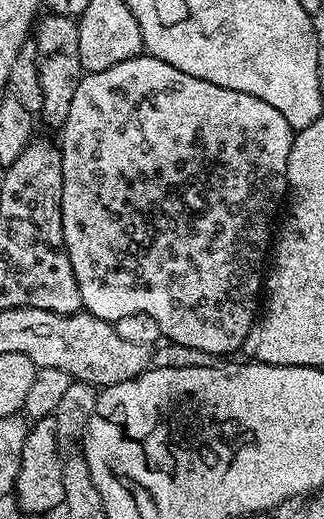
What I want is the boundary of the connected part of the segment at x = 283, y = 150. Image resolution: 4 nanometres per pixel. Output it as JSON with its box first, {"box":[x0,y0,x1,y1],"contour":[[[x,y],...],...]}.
{"box":[58,54,294,358],"contour":[[[141,54],[126,62],[118,62],[118,66],[110,66],[106,70],[81,75],[78,90],[74,90],[74,102],[70,102],[70,114],[66,114],[66,122],[63,128],[59,129],[58,143],[62,158],[62,198],[60,205],[62,206],[64,249],[68,252],[70,266],[74,270],[74,278],[78,282],[78,294],[83,311],[109,322],[114,322],[118,318],[126,318],[126,314],[148,314],[150,318],[154,318],[154,322],[158,322],[160,335],[165,341],[190,346],[193,350],[202,350],[206,354],[214,354],[218,358],[227,357],[224,356],[227,352],[239,353],[243,349],[246,334],[250,334],[250,326],[256,321],[258,305],[262,300],[262,285],[266,279],[266,261],[270,256],[270,245],[274,240],[274,225],[277,223],[278,213],[285,203],[288,190],[288,159],[292,149],[293,135],[294,129],[288,125],[282,113],[274,110],[274,106],[270,106],[270,102],[262,102],[262,98],[242,94],[238,90],[226,90],[226,86],[214,86],[214,82],[202,82],[202,78],[194,78],[190,74],[182,74],[182,70],[174,70],[174,66],[162,62],[156,56]]]}

